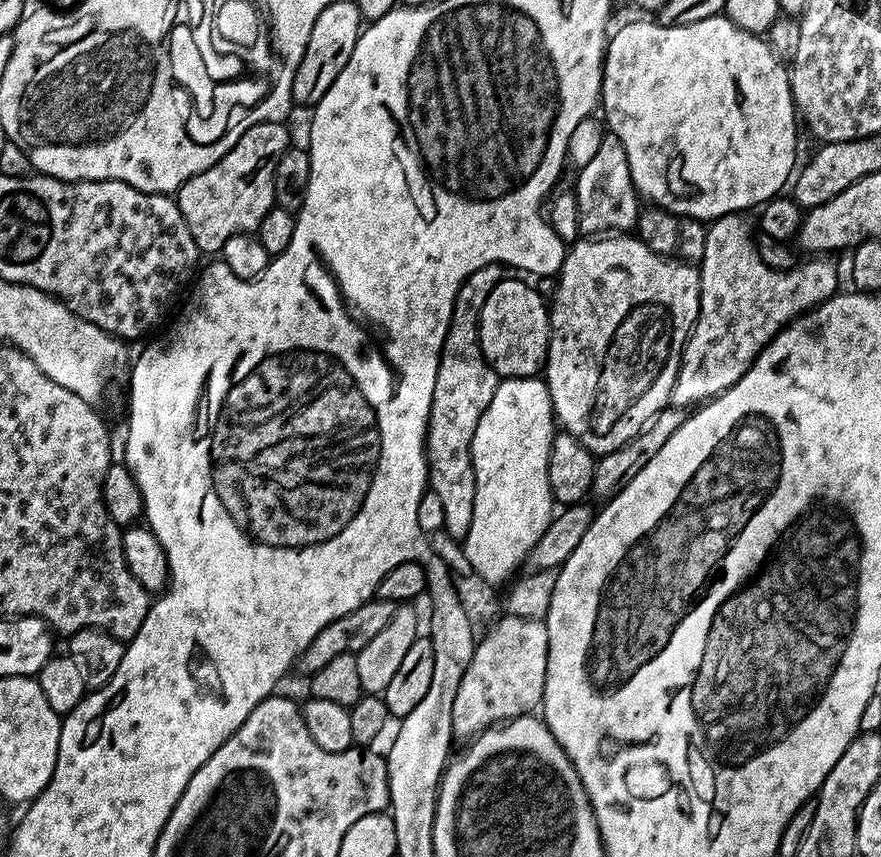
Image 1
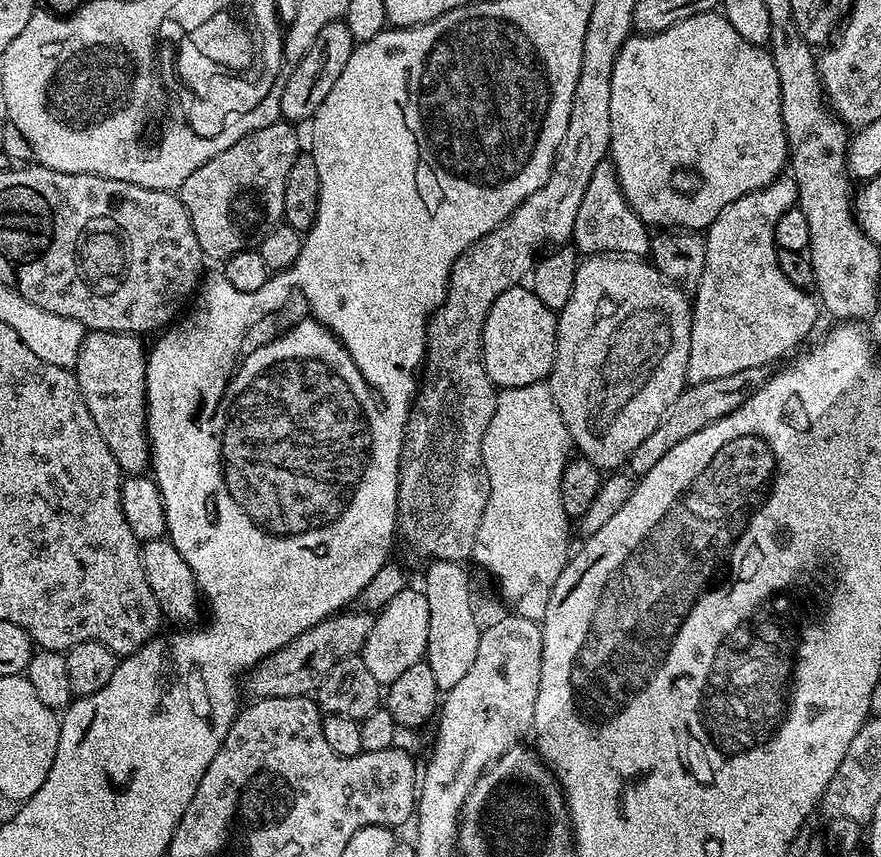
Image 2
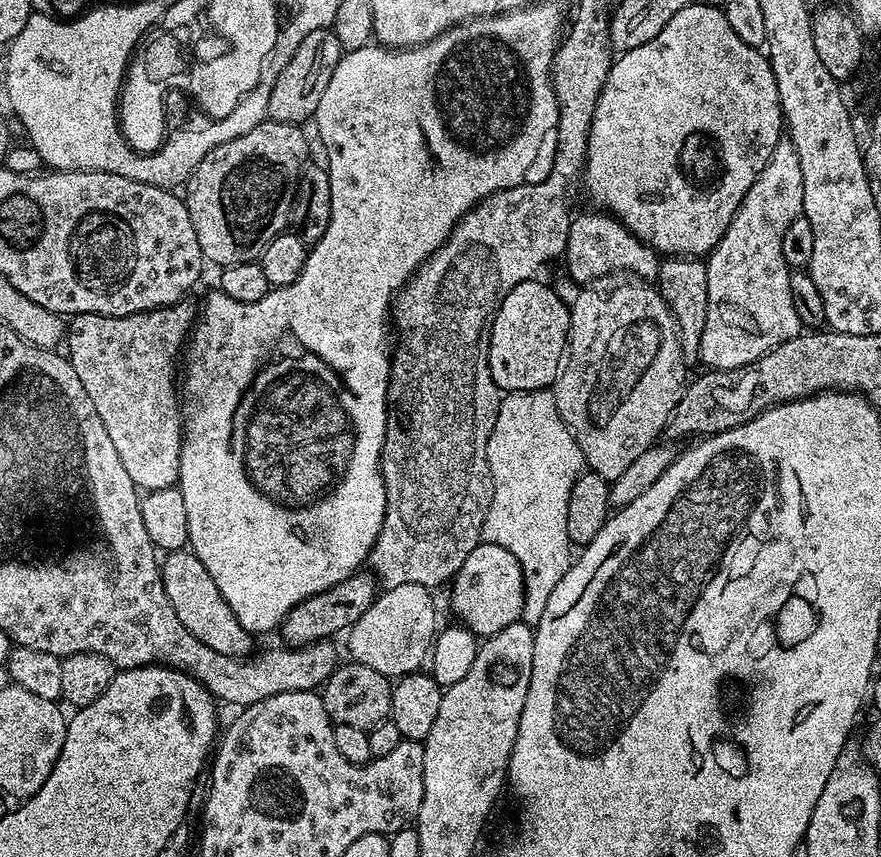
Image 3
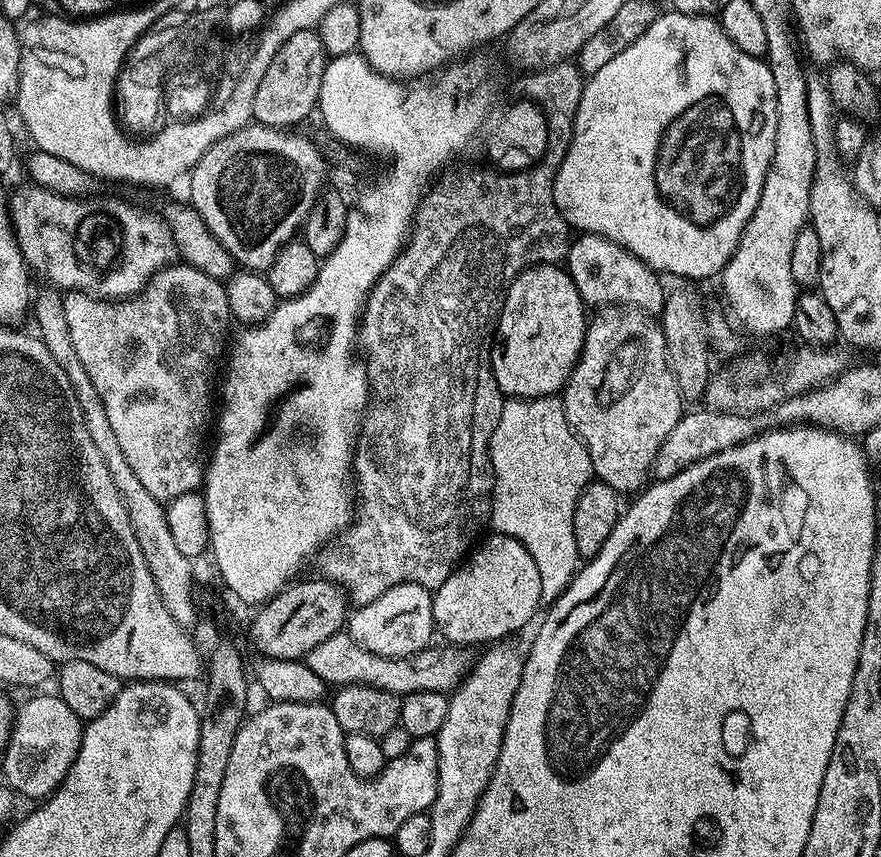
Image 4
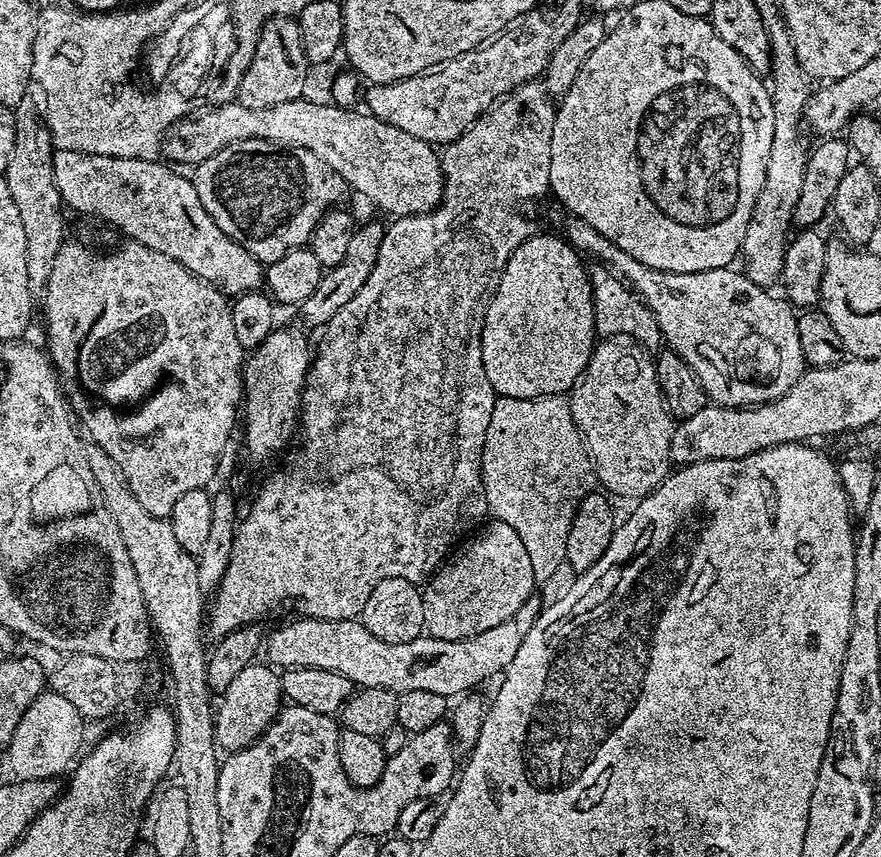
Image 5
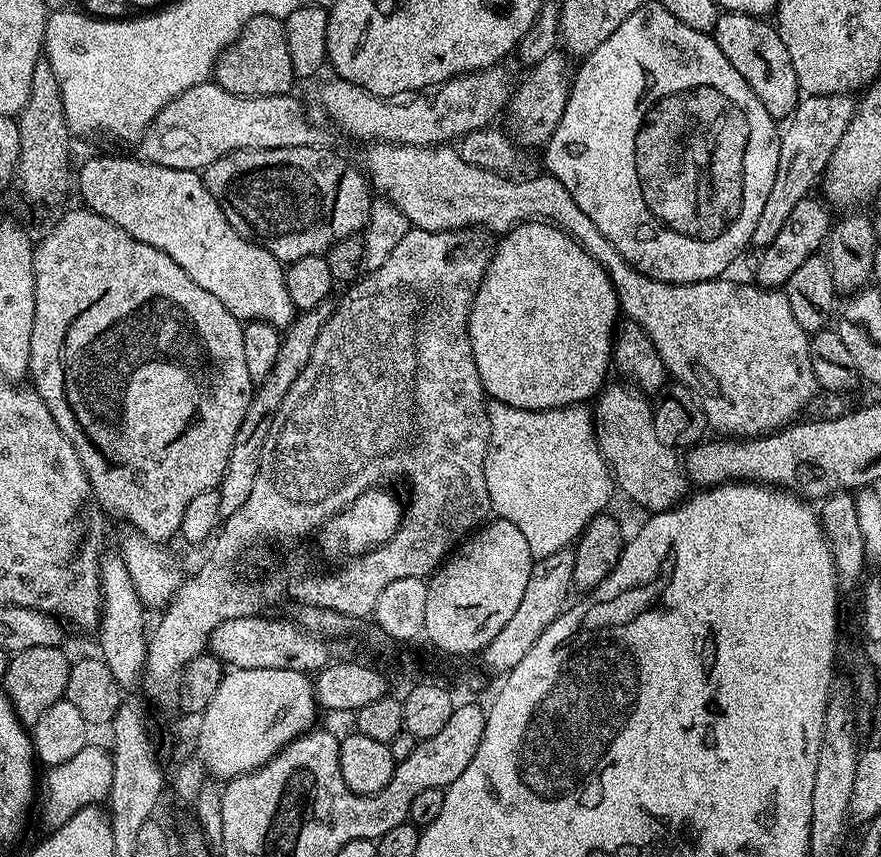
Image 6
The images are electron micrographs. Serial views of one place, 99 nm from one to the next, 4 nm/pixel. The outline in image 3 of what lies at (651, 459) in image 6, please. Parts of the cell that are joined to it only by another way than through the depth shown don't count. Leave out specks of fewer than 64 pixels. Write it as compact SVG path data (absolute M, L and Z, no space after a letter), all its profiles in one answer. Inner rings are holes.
M605 278L596 280L593 284L585 284L577 292L580 293L573 300L570 300L570 330L568 331L566 363L561 367L560 375L556 377L554 385L556 405L558 406L558 414L562 414L566 426L572 431L572 437L582 450L585 465L591 471L597 472L603 480L611 482L618 478L618 474L625 473L630 467L630 462L634 462L634 458L638 458L638 454L642 454L651 444L657 443L661 439L662 433L667 429L668 420L684 393L686 365L680 349L680 335L676 333L676 323L672 317L672 311L666 306L659 287L635 278Z

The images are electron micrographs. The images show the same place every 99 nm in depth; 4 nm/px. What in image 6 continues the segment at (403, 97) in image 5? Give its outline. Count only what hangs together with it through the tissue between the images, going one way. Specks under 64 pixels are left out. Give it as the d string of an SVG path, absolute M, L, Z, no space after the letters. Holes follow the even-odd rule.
M500 66L464 72L451 80L407 98L375 96L348 80L332 78L324 88L324 112L352 136L365 136L368 142L413 144L419 148L444 146L470 132L489 127L491 120L507 105L510 84Z

